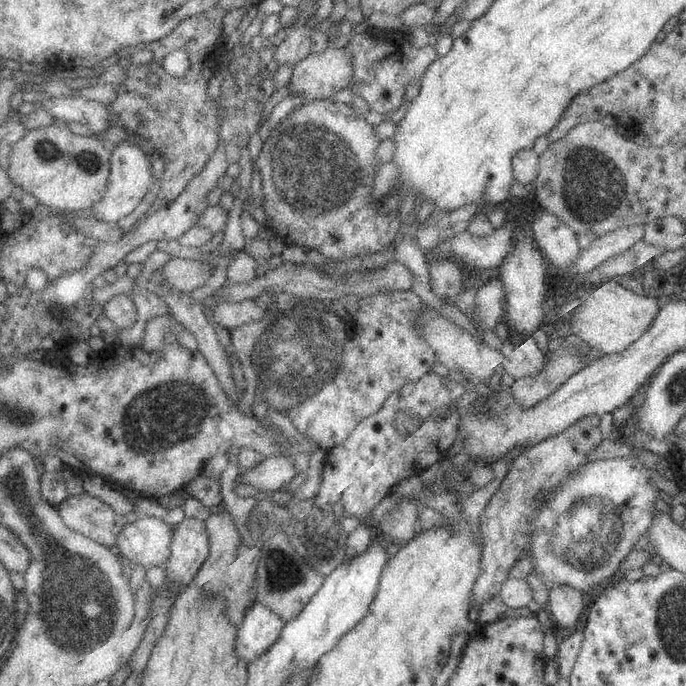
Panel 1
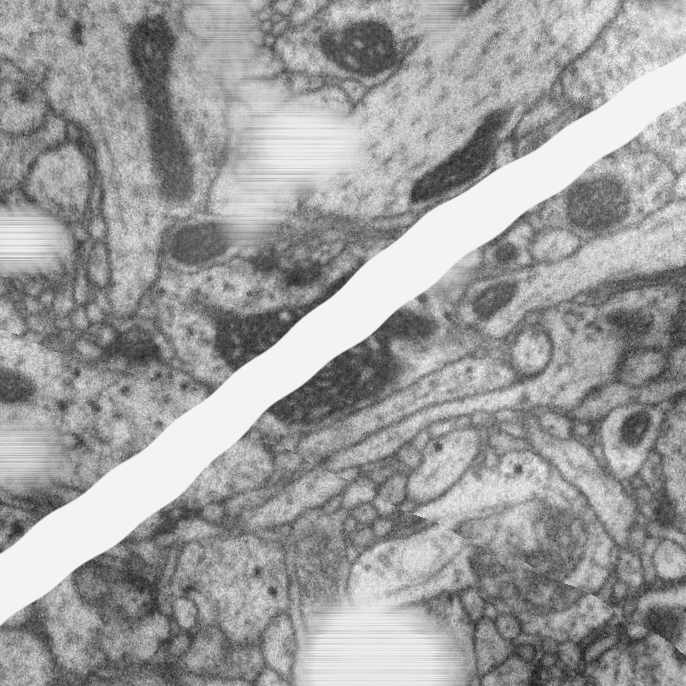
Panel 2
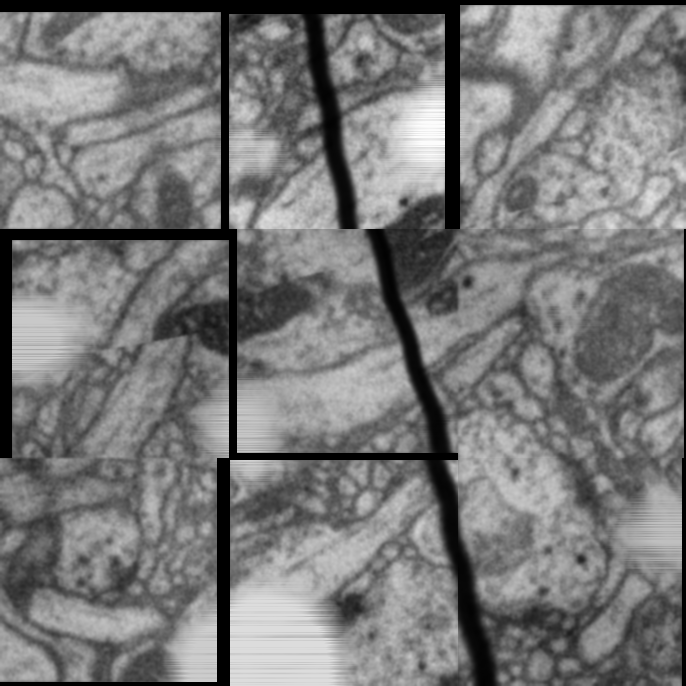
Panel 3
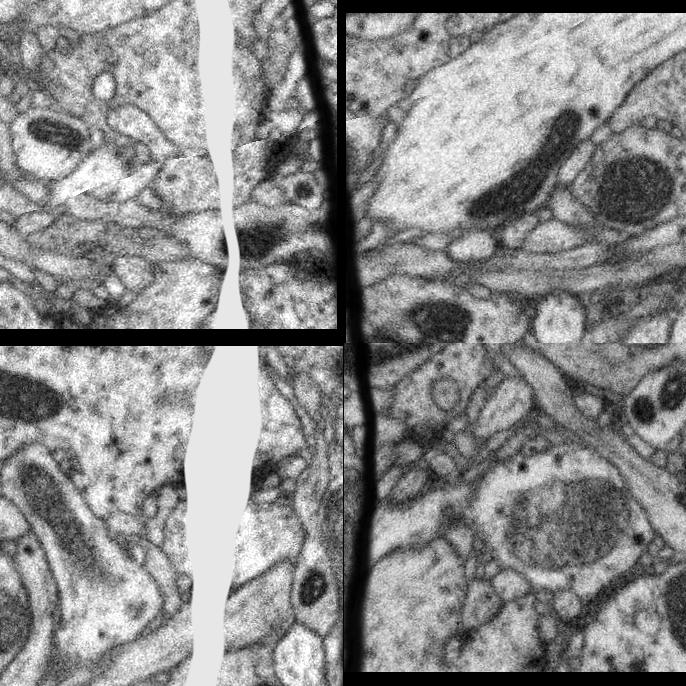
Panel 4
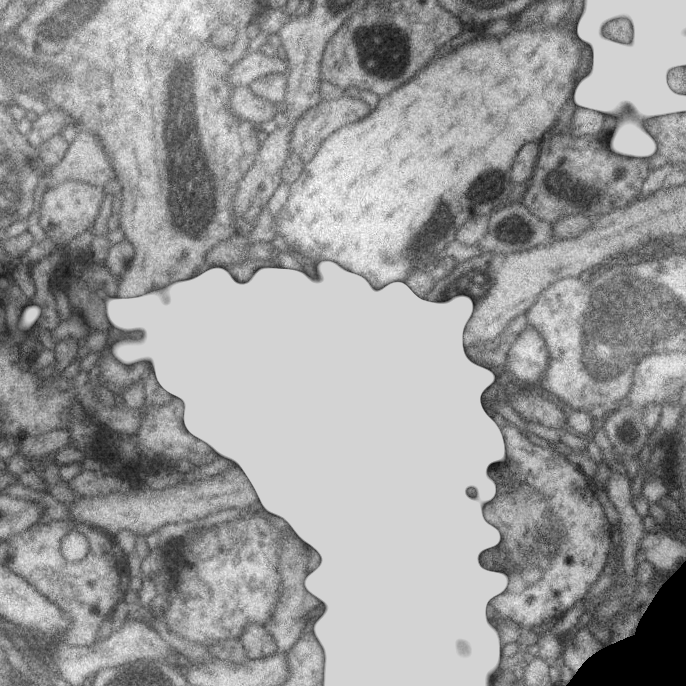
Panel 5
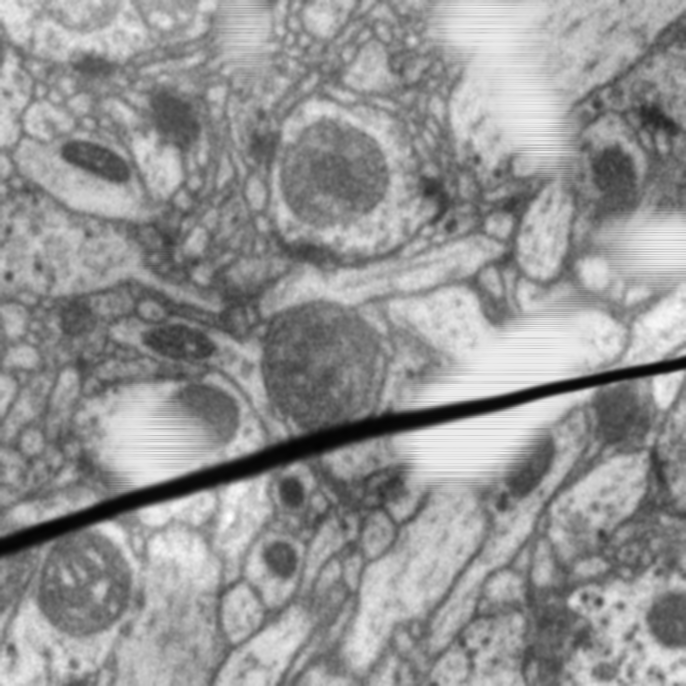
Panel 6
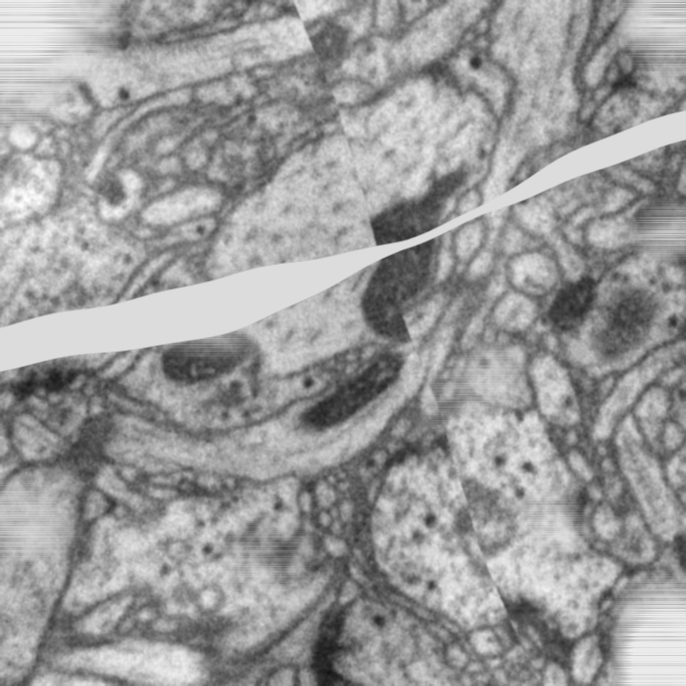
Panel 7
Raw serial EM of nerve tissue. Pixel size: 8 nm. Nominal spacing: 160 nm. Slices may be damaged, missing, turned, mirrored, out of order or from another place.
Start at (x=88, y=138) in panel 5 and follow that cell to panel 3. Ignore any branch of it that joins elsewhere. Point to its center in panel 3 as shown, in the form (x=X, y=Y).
(x=102, y=169)

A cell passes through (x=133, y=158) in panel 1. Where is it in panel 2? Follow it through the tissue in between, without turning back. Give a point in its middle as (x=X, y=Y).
(x=62, y=184)

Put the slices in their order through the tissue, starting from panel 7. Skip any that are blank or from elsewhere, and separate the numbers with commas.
7, 3, 5, 2, 4, 1, 6

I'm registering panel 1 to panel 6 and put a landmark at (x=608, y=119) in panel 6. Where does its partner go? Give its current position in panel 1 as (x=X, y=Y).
(x=592, y=120)

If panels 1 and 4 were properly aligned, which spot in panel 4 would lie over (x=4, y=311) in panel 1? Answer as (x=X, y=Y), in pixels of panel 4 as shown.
(x=6, y=278)

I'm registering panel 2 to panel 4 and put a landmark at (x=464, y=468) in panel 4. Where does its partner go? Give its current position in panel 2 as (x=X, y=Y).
(x=437, y=499)

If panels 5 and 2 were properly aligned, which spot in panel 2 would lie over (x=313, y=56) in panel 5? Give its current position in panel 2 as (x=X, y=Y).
(x=297, y=47)

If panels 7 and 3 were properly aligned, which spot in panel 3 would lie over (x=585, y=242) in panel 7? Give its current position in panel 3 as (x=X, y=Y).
(x=592, y=240)

